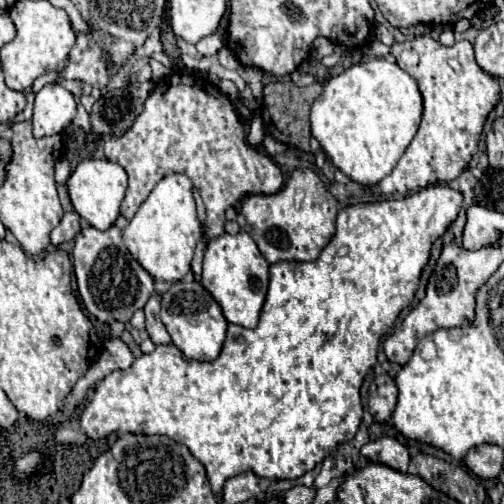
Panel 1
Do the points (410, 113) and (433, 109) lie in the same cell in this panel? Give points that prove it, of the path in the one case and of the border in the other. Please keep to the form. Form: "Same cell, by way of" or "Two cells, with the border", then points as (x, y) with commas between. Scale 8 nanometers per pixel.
Two cells, with the border (396, 166), (402, 154), (404, 154), (410, 142), (414, 139), (423, 116), (423, 98), (418, 88), (418, 83), (410, 74), (402, 70), (396, 62)

